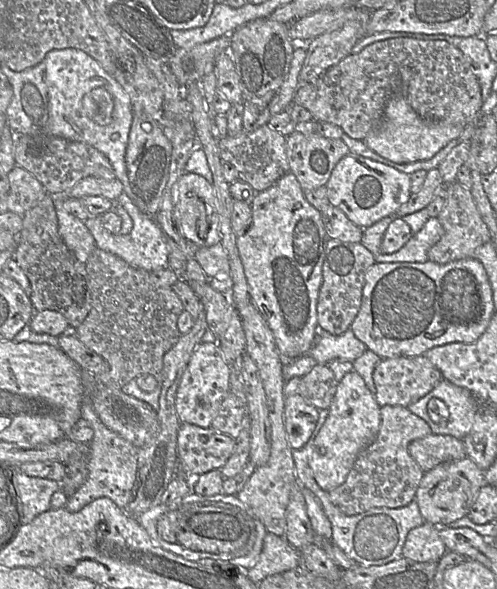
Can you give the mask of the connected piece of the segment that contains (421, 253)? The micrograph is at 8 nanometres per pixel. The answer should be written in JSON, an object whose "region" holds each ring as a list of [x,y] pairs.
{"region":[[[429,217],[422,229],[397,252],[380,253],[375,256],[375,262],[426,262],[429,249],[443,236],[444,229],[438,218]]]}

